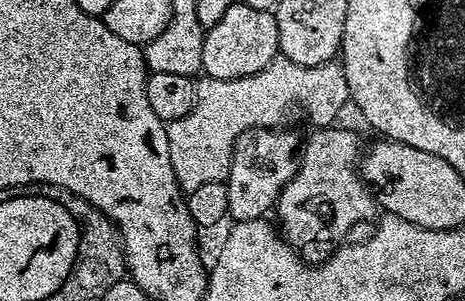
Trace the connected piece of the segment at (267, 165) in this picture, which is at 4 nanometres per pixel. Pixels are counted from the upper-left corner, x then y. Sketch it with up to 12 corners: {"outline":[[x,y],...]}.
{"outline":[[260,128],[234,145],[229,217],[275,209],[300,162],[300,138]]}

